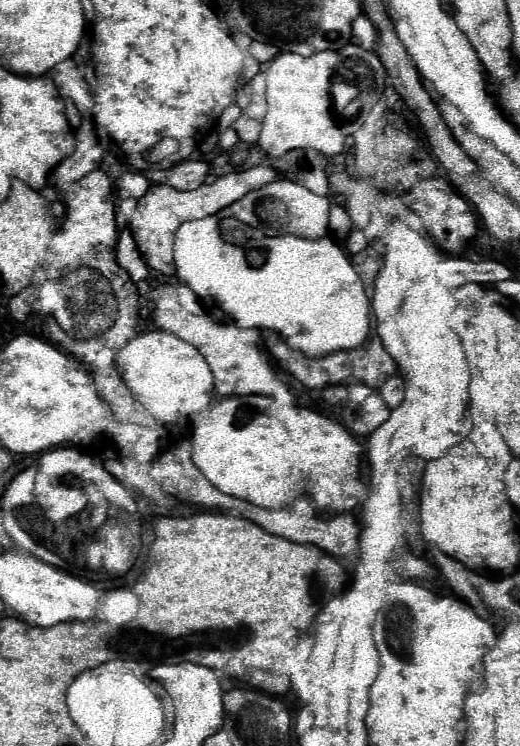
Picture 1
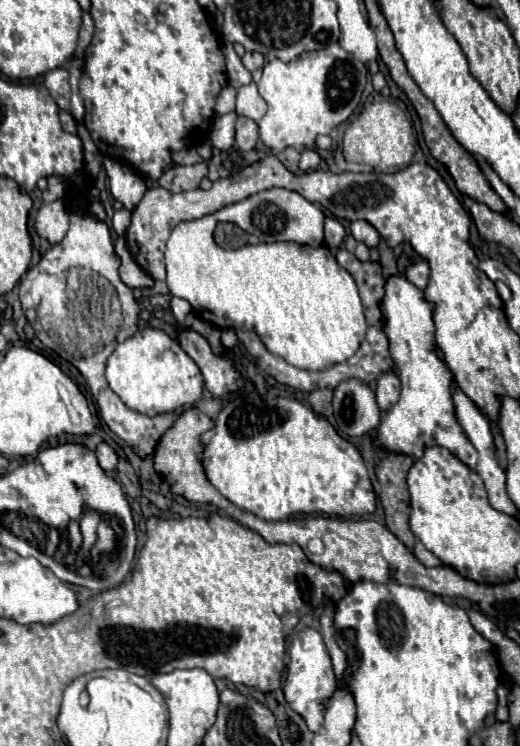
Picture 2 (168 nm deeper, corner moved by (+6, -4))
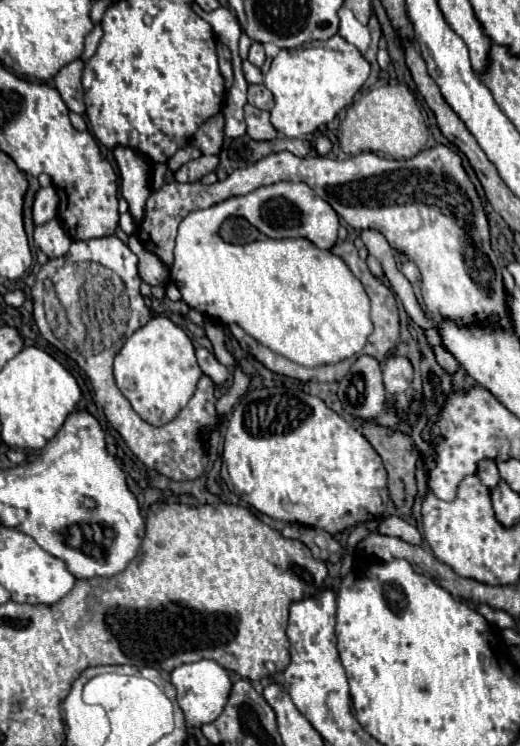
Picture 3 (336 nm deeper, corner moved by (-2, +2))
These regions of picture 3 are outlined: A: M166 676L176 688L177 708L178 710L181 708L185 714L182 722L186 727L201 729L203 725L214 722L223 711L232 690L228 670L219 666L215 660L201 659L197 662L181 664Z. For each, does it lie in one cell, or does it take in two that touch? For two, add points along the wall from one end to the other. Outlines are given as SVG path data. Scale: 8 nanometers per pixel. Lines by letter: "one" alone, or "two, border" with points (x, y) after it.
A: one

